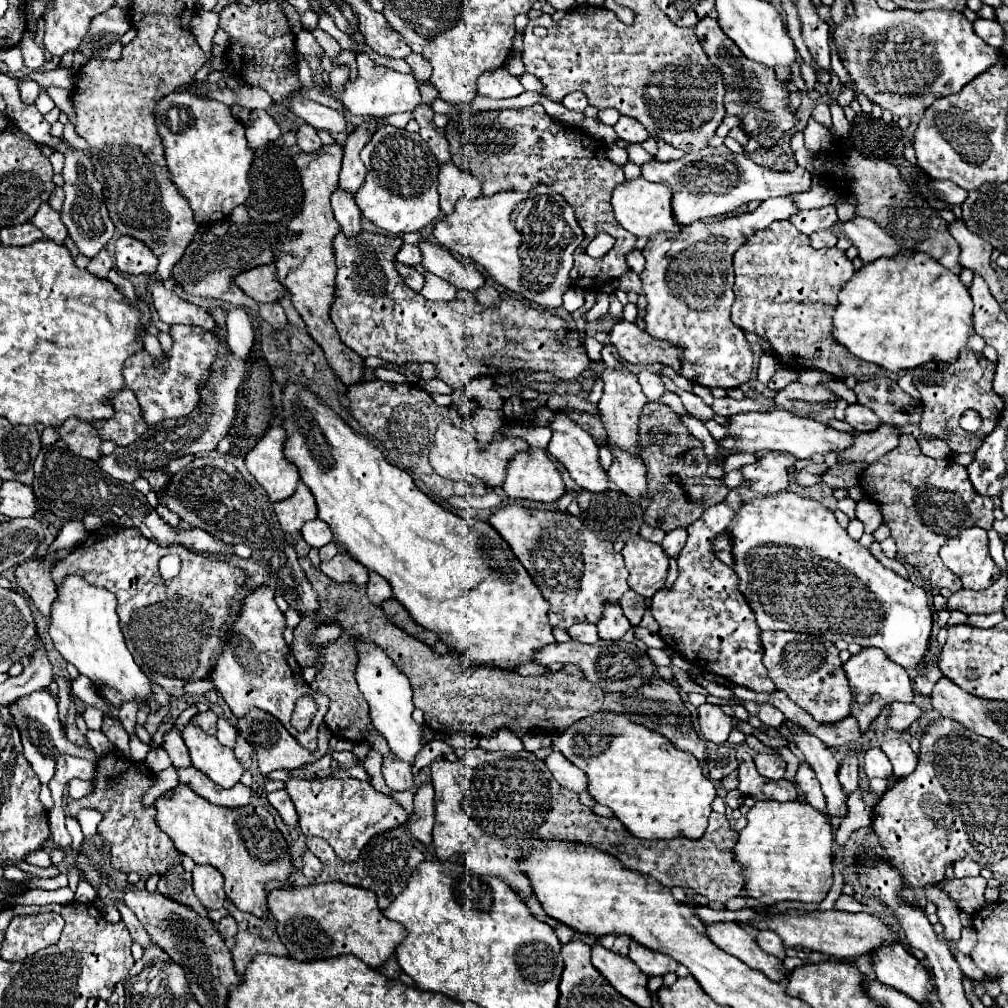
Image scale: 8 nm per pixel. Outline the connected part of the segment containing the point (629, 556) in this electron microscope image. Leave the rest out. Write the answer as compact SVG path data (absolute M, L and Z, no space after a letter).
M636 534L626 542L622 556L630 572L630 590L638 592L642 598L652 598L660 588L664 588L668 574L668 556L660 544L646 542Z

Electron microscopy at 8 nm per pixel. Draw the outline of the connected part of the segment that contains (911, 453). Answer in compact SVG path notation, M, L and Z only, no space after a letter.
M902 434L898 446L884 454L880 460L872 462L868 468L860 474L860 488L868 496L868 500L880 504L880 512L884 514L884 524L892 530L892 538L898 546L898 556L914 566L924 578L928 578L938 588L950 588L952 592L960 590L960 578L952 574L940 560L938 550L940 546L958 534L962 528L984 528L990 530L994 524L994 504L990 498L984 498L972 490L972 484L968 480L966 468L952 462L952 460L932 460L920 452L920 446L912 434Z

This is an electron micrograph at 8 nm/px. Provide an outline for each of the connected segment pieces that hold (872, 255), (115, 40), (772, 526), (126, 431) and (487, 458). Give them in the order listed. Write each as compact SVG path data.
M854 218L850 222L840 222L830 228L836 236L846 236L854 242L854 246L860 250L860 260L864 264L874 262L882 256L894 258L902 256L904 248L890 236L886 234L880 226L876 226L870 218Z
M118 6L96 16L80 42L78 52L94 60L120 60L122 34L130 28L130 14Z
M792 492L744 500L726 532L732 536L732 570L738 574L738 588L762 630L794 630L824 636L830 642L844 640L856 642L862 648L874 646L902 668L918 668L932 632L932 612L926 602L926 592L884 568L868 548L848 536L824 504Z
M122 388L110 398L110 404L114 406L114 416L110 420L96 420L92 426L102 440L112 440L116 446L128 446L146 432L136 394L128 388Z
M442 422L436 430L436 436L434 436L434 444L430 448L430 464L432 464L432 470L438 474L438 476L444 476L452 482L458 482L458 480L464 480L468 474L474 474L478 478L482 478L484 482L488 482L492 488L494 486L500 486L506 478L506 464L508 460L520 452L520 450L526 450L528 444L520 438L504 438L500 432L494 434L494 440L492 444L486 448L486 450L480 450L478 448L478 442L474 438L474 434L454 426L454 424L448 424L448 422Z

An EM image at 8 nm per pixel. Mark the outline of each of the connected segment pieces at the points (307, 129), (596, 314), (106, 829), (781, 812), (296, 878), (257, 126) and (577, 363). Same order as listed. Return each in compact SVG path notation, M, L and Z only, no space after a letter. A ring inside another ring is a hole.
M302 124L298 130L296 130L296 144L300 146L302 152L314 152L322 146L316 130L308 124Z
M600 292L597 295L598 302L594 304L594 308L590 310L590 312L586 312L584 314L584 320L586 322L594 322L594 320L600 320L606 312L608 312L608 296L612 295L615 296L615 293L603 293Z
M116 752L106 754L98 760L94 776L94 792L86 798L74 800L68 798L68 812L76 816L84 808L94 808L102 812L102 822L98 824L98 834L110 844L112 866L120 872L138 872L142 880L148 880L152 874L164 874L172 864L180 864L182 854L174 848L168 834L164 834L154 820L156 808L144 808L142 796L152 786L154 778L150 772L140 772L140 766L116 756Z
M760 800L746 814L746 828L740 830L740 838L734 846L736 862L742 868L744 890L748 898L756 898L766 906L774 906L776 902L792 900L792 902L810 902L820 904L830 886L832 886L832 824L824 814L814 810L810 804L802 804L798 800L792 802L776 802L776 800Z
M406 826L394 828L392 832L382 832L380 836L374 836L368 842L368 848L364 848L364 852L360 852L360 858L356 862L342 862L334 850L330 846L326 846L324 840L320 838L306 838L306 846L312 854L318 856L318 860L324 864L324 872L320 872L320 876L316 880L308 880L302 874L292 874L288 878L288 882L302 886L302 884L318 884L318 882L344 882L344 884L354 884L354 886L362 886L372 890L378 896L378 908L384 910L408 884L412 870L424 860L424 854L414 846L414 838L412 834L406 830Z
M254 110L250 114L250 120L246 122L246 140L248 146L254 148L254 152L266 146L268 142L274 142L278 136L280 136L280 128L266 110Z
M362 230L360 236L344 236L342 232L336 234L332 246L334 246L334 256L336 256L336 266L338 266L338 276L336 276L336 296L334 296L334 302L332 302L332 312L330 312L330 320L334 322L338 334L340 334L340 340L352 348L356 354L360 354L362 358L368 358L368 356L376 356L376 358L382 358L386 362L394 362L394 364L404 364L404 362L430 362L436 366L438 374L436 378L446 382L448 386L452 388L468 388L470 382L474 378L480 378L480 376L496 376L496 374L508 374L508 372L516 372L518 368L520 370L526 370L526 372L550 372L554 374L556 378L560 380L574 380L578 378L580 374L584 374L590 366L590 360L586 356L586 348L584 346L576 346L576 348L566 348L562 346L564 340L570 338L570 324L568 320L564 320L562 316L558 314L552 314L550 310L536 310L526 298L522 296L516 296L512 292L502 292L500 294L500 304L494 306L494 308L486 308L486 306L480 306L478 302L466 302L466 300L450 300L450 302L430 302L426 300L422 294L418 292L412 292L402 276L396 272L396 254L398 250L402 248L402 238L400 236L382 236L382 234L374 234L374 232L366 232Z

